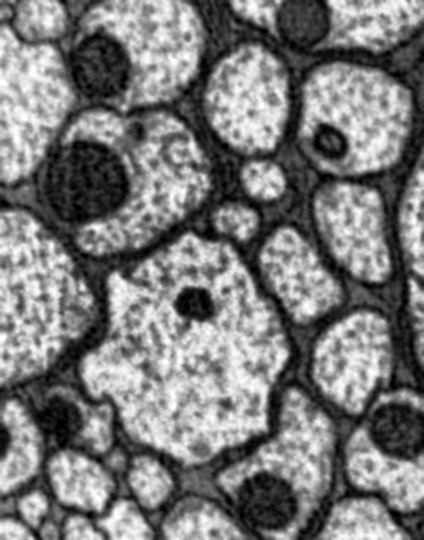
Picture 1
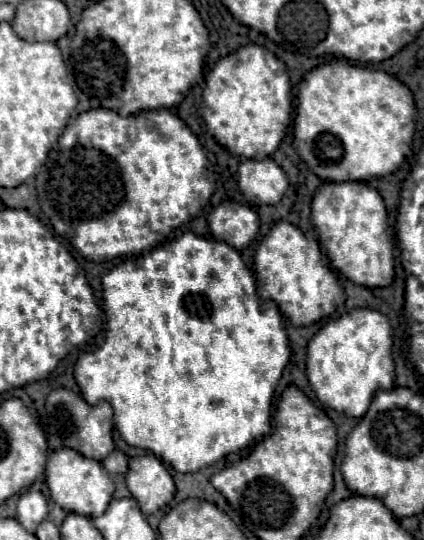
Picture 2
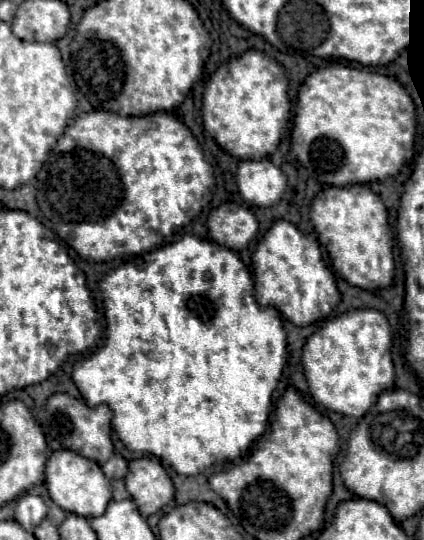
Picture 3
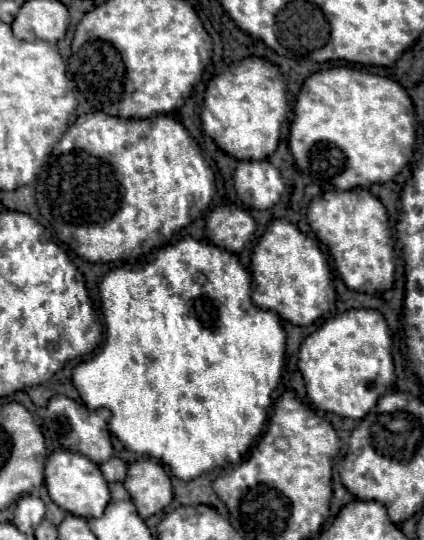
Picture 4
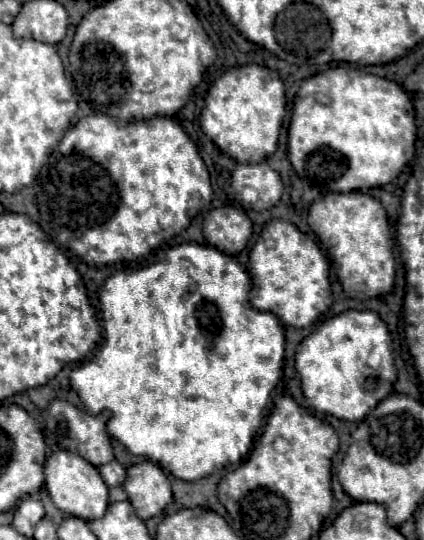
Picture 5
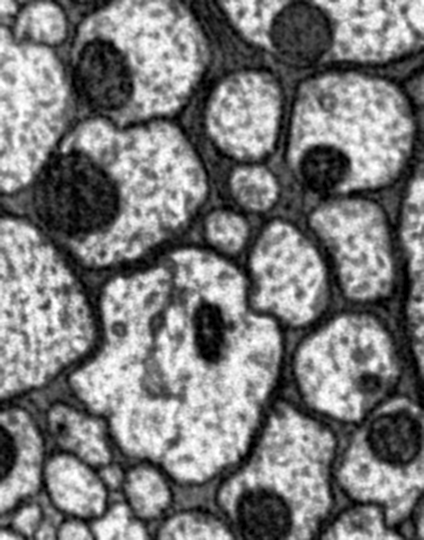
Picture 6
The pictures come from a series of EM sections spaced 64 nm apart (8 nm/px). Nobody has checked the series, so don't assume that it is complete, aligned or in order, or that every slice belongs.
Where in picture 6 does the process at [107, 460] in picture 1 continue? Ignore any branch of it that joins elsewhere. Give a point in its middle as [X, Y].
[113, 475]

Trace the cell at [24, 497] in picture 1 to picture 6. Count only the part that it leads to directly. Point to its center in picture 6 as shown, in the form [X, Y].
[25, 521]

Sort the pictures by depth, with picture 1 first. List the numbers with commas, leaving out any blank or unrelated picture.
1, 2, 3, 4, 5, 6

